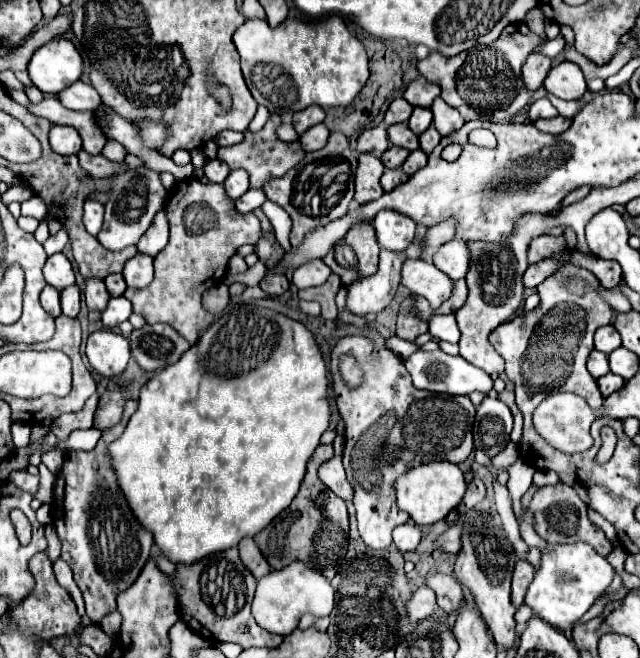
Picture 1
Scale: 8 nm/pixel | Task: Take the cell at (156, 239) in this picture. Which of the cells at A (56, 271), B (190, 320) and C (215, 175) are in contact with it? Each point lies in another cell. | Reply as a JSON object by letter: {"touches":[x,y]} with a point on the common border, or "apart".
{"A":"apart","B":{"touches":[169,232]},"C":"apart"}

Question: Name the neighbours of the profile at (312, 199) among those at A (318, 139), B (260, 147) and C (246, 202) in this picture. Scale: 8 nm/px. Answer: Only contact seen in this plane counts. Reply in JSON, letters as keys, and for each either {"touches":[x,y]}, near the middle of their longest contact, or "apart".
{"A":{"touches":[321,147]},"B":{"touches":[285,173]},"C":{"touches":[264,193]}}

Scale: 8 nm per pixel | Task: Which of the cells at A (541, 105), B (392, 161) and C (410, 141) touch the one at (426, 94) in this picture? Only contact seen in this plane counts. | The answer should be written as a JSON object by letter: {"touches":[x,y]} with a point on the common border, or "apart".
{"A":"apart","B":"apart","C":"apart"}

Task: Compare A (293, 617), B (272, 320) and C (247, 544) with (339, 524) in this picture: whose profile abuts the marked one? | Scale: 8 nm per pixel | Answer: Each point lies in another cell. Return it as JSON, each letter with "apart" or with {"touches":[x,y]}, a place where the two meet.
{"A":{"touches":[302,561]},"B":{"touches":[294,496]},"C":{"touches":[262,552]}}

